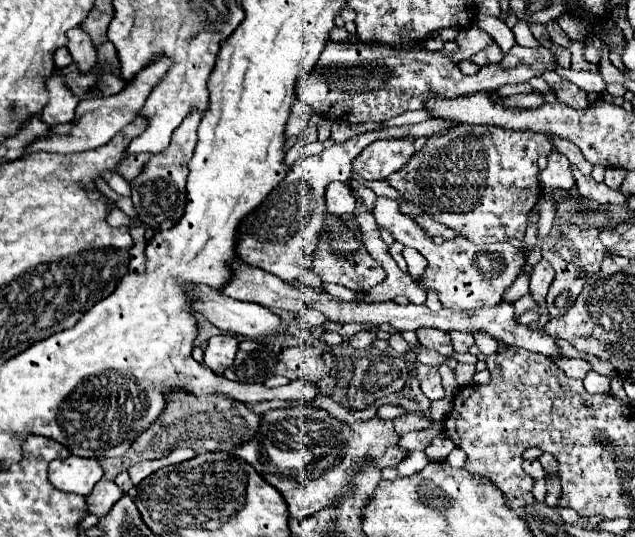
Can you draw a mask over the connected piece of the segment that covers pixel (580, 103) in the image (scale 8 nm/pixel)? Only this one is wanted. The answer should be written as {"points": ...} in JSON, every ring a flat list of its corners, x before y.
{"points":[[562,82,560,86,554,86,554,94,558,96,560,102,568,104,570,108,586,108,588,106,588,96,586,92,582,92,578,86,574,86,572,82]]}

